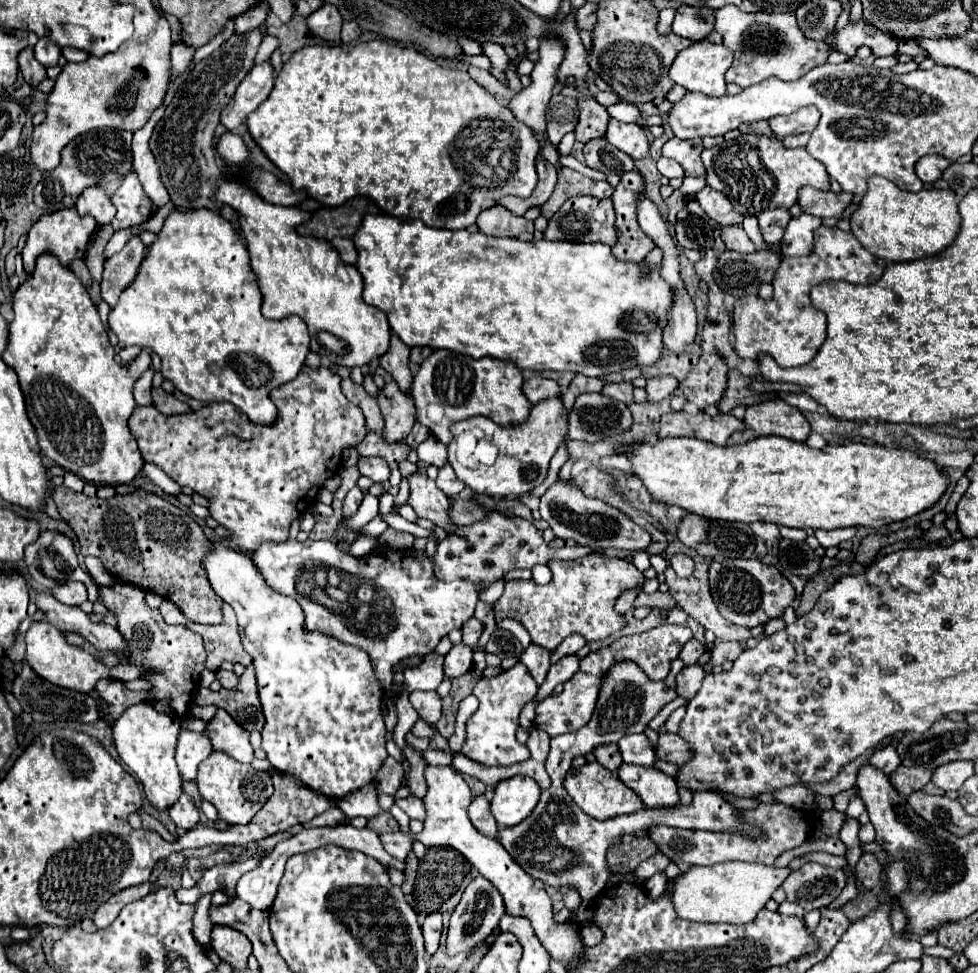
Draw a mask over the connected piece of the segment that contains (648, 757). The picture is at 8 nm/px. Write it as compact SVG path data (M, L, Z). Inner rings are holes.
M628 734L624 740L620 740L620 754L624 762L638 764L638 766L652 766L656 764L656 752L652 750L652 744L648 742L648 736L642 734Z

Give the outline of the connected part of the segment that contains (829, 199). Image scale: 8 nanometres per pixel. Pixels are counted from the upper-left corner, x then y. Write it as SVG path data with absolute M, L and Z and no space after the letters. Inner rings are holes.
M806 186L800 190L798 204L810 216L842 218L844 210L852 204L852 194L846 194L846 192L834 194L834 192L824 192L824 190L816 190L816 188Z

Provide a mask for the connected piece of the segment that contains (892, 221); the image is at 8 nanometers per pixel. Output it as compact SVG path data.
M872 176L868 178L868 192L860 208L850 218L852 234L872 252L886 262L912 262L944 252L956 240L962 218L958 214L958 198L952 190L920 190L906 192L890 180Z

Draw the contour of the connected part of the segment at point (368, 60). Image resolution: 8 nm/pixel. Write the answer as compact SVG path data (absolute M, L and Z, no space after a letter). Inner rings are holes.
M382 40L362 42L362 44L316 44L316 46L304 46L300 52L294 52L294 56L282 66L282 72L276 76L274 90L270 96L248 116L248 130L252 138L258 142L258 146L266 152L266 156L290 178L292 186L296 190L306 190L310 198L322 202L324 206L340 206L346 200L354 196L368 196L372 198L386 214L394 218L418 218L424 224L432 228L470 228L476 224L476 218L482 210L498 206L500 198L504 196L520 196L530 198L538 174L536 174L536 136L534 132L520 122L512 110L496 100L494 94L490 94L486 88L478 86L466 72L456 68L444 68L438 62L430 60L416 48L404 48L398 44L388 44Z

